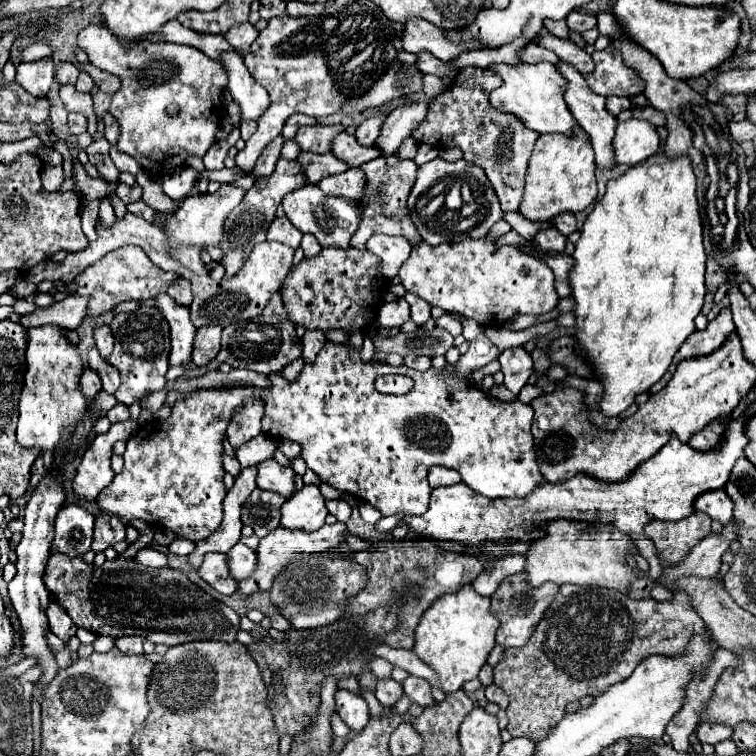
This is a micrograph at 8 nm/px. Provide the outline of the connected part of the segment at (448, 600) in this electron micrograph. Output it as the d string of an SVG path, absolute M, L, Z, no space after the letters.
M465 585L457 593L439 595L433 605L423 613L415 629L415 655L431 665L439 675L439 687L445 693L461 689L469 679L475 679L485 665L487 655L495 647L495 631L499 619L491 613L491 599L479 595L473 585Z

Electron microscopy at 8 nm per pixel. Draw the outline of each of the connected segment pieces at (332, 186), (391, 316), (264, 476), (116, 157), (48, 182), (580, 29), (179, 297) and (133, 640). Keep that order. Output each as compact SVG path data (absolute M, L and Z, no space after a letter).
M361 167L347 169L345 173L331 175L319 183L319 187L327 195L337 195L337 197L347 197L347 199L363 199L365 197L365 173Z
M403 297L393 303L383 303L383 307L379 309L379 315L377 315L377 323L381 329L401 327L407 319L409 319L409 307Z
M265 459L263 463L257 465L257 487L275 491L283 495L285 499L295 493L295 471L291 467L279 465L275 459Z
M113 147L113 149L111 149L111 159L113 159L113 163L117 165L117 169L119 169L119 171L129 171L129 173L137 175L137 173L139 173L139 169L141 169L141 167L139 167L139 163L137 163L131 155L127 155L127 153L123 153L123 151L119 153L119 151L117 151L117 147Z
M45 165L43 173L41 173L41 181L43 181L43 189L45 191L59 191L61 181L65 181L63 169L61 167L53 167L53 165Z
M581 11L569 13L565 21L567 21L567 27L571 31L577 31L577 33L585 33L587 29L597 27L597 17L595 15L589 15L589 13L581 13Z
M179 277L179 279L169 287L167 293L169 293L179 305L185 305L185 307L191 305L191 283L189 283L187 279Z
M119 637L115 645L125 653L125 655L139 655L143 653L143 639L141 637Z

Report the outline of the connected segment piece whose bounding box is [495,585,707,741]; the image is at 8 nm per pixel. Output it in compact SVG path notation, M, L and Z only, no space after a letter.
M561 585L555 601L545 611L535 633L525 647L505 649L501 663L495 667L495 685L509 695L507 731L513 737L527 737L531 741L541 741L547 737L563 717L565 707L573 701L581 701L585 695L601 695L611 685L625 681L633 669L647 659L649 655L679 655L685 651L687 641L695 635L705 635L705 623L699 619L691 607L691 599L677 591L667 601L631 599L627 593L607 589L607 587L579 587L579 585Z

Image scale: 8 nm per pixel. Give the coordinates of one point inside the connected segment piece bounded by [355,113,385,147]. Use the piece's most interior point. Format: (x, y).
(367, 132)

